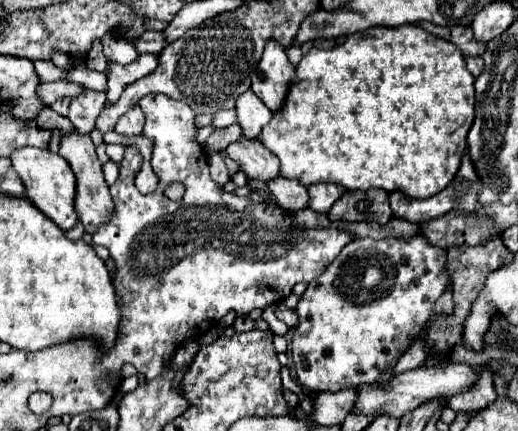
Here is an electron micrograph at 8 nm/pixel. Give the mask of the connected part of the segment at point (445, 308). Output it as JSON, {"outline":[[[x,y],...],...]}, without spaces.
{"outline":[[[451,287],[441,295],[441,299],[435,303],[435,309],[433,309],[433,315],[431,315],[431,319],[435,317],[435,315],[439,315],[439,313],[451,313],[451,309],[453,309],[453,299],[451,299]]]}

